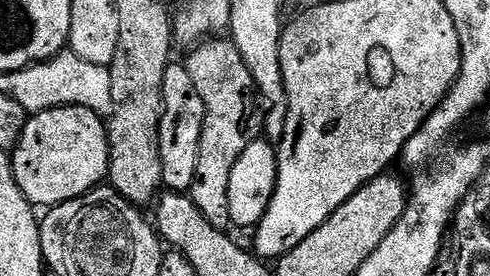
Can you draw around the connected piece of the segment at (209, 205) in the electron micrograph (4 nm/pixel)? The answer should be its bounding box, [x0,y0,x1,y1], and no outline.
[184,37,263,229]

